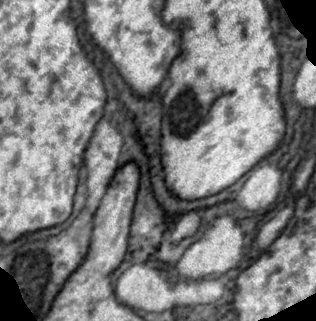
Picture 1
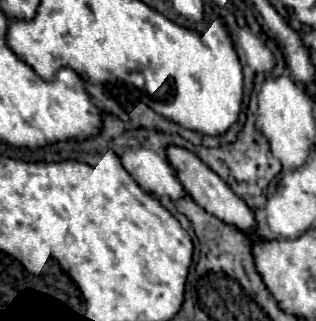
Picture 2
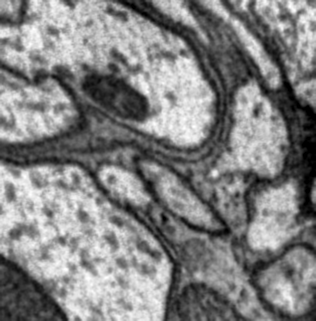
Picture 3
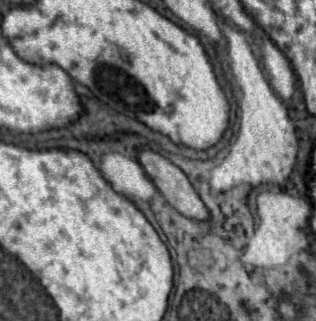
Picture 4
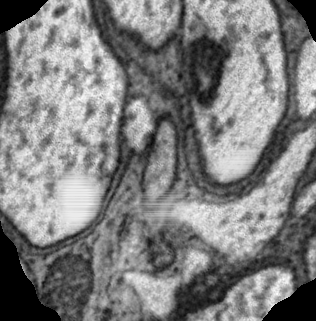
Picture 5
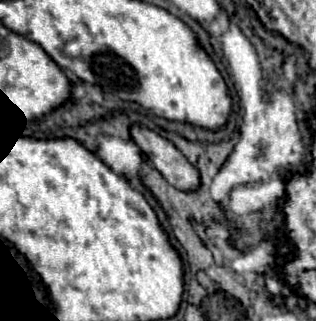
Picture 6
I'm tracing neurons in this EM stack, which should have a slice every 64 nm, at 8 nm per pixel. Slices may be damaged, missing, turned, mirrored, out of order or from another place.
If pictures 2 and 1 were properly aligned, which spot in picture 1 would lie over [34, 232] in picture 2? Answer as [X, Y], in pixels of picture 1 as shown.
[24, 74]

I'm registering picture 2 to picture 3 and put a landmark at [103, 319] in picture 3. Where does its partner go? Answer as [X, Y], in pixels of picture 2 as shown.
[115, 296]

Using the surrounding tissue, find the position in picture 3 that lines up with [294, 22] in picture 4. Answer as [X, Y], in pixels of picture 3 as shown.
[273, 12]

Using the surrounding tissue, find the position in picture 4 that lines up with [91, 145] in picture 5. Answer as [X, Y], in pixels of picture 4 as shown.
[104, 215]

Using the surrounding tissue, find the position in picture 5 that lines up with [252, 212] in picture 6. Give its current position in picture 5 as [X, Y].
[168, 247]

